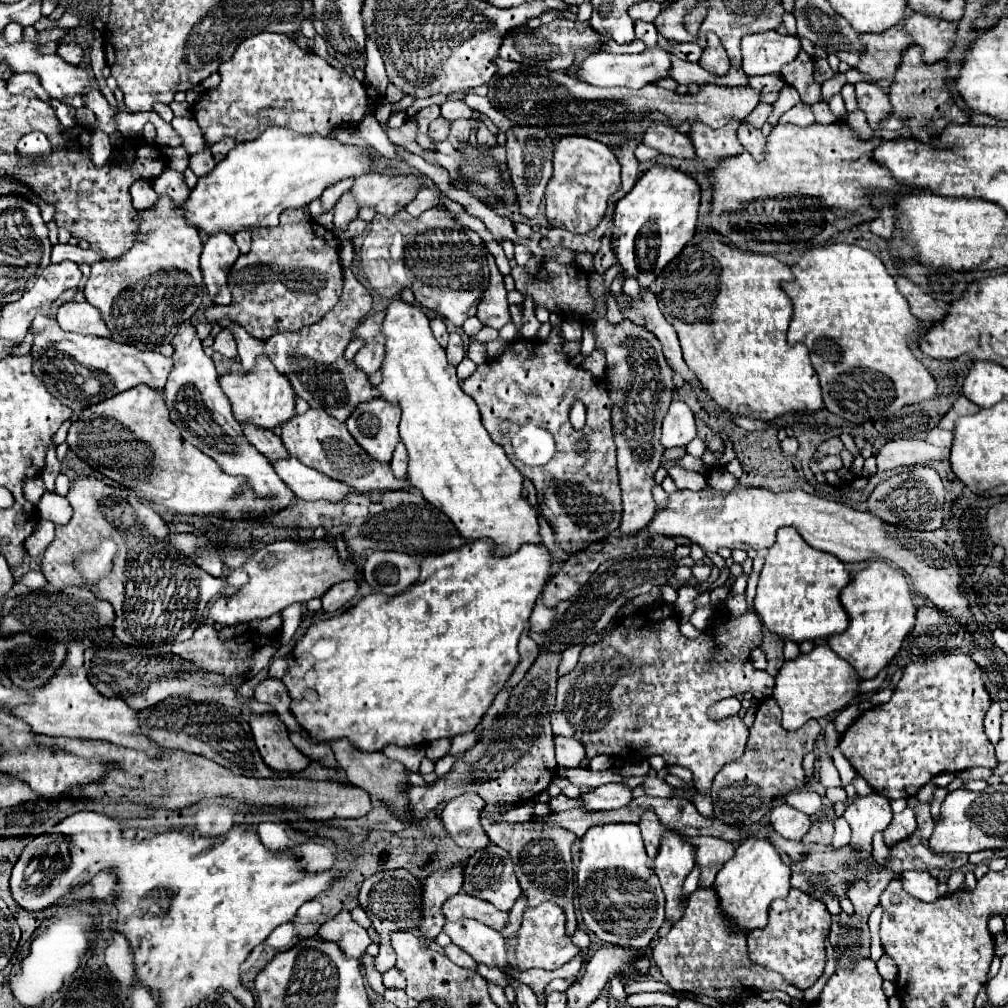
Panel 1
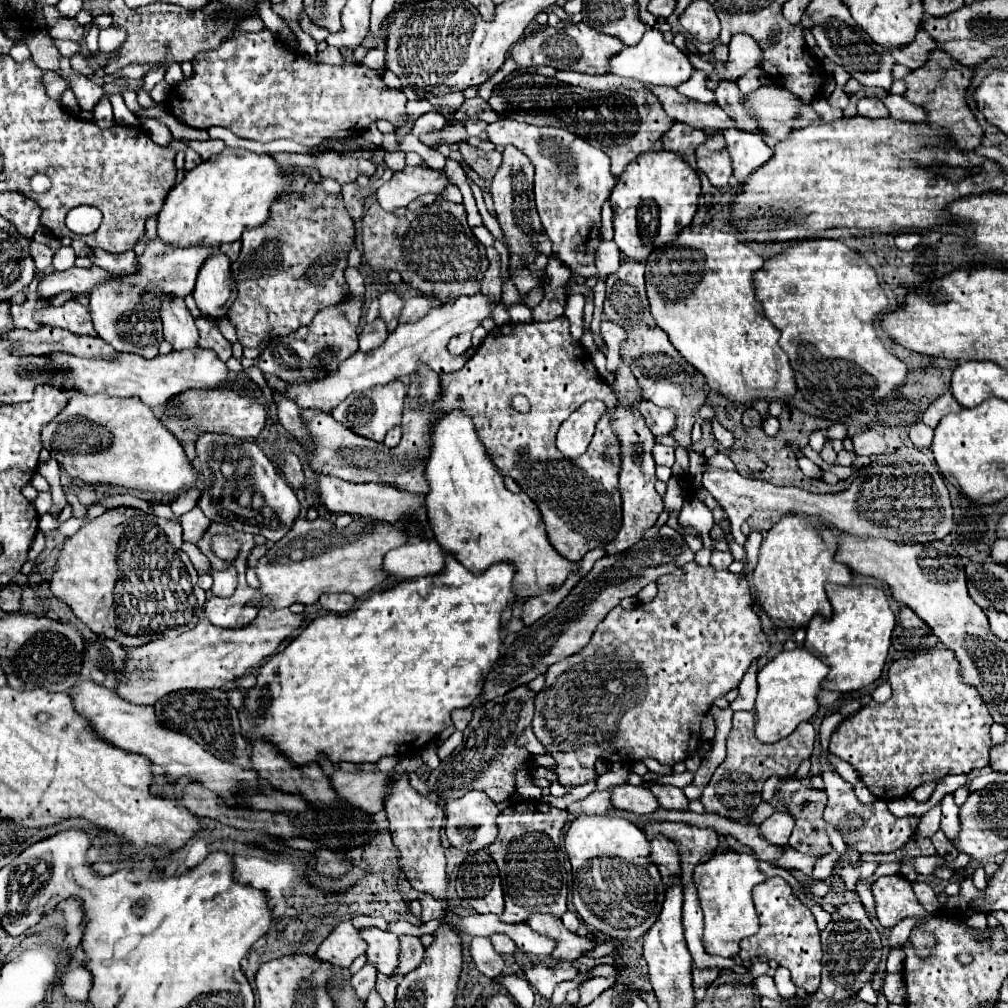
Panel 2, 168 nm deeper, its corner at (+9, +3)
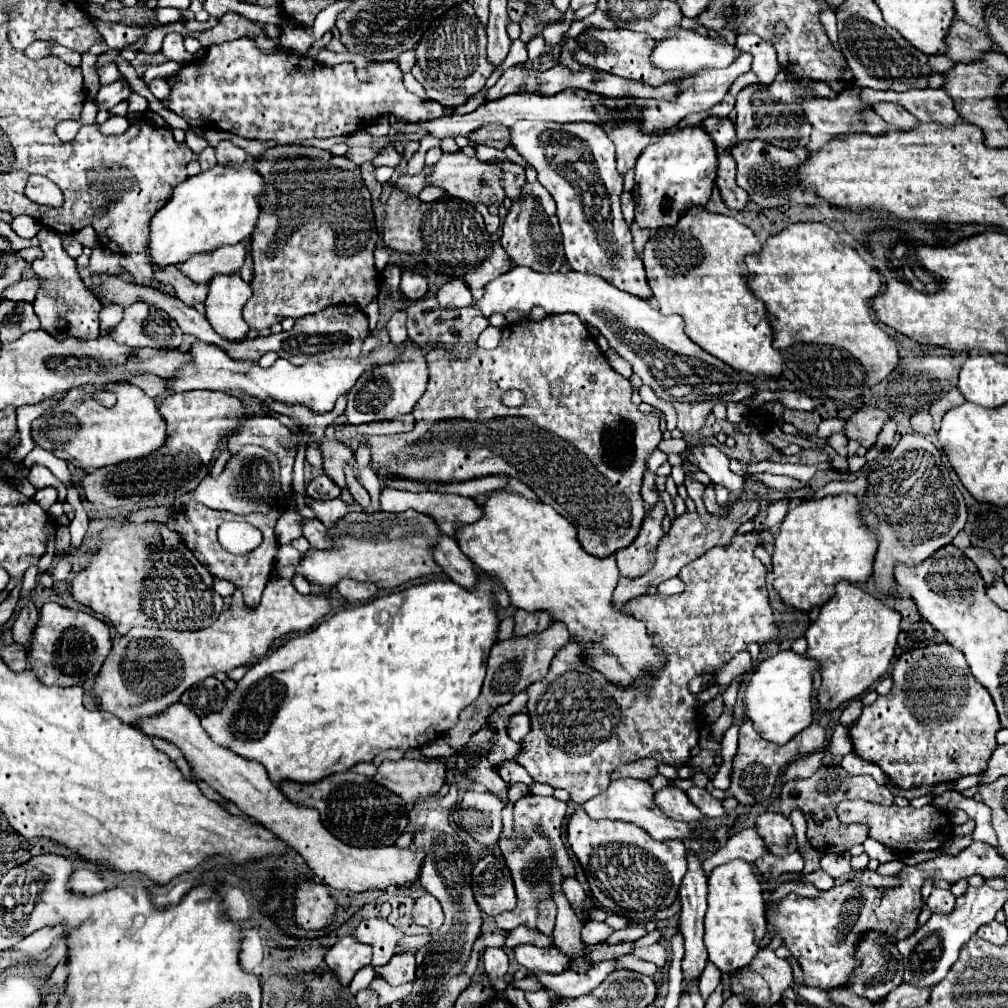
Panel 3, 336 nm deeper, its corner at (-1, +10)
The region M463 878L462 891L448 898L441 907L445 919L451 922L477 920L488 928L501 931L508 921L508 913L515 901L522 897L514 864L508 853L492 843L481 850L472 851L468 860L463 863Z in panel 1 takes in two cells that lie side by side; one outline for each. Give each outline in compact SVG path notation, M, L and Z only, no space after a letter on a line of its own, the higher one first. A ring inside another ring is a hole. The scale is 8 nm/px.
M492 843L481 850L470 853L468 860L463 863L463 878L462 891L493 904L502 912L509 913L515 901L522 897L511 858L506 851L503 851L503 848Z
M465 891L448 898L441 910L447 921L477 920L488 928L498 931L503 929L509 918L507 912L499 911L493 904L470 896Z

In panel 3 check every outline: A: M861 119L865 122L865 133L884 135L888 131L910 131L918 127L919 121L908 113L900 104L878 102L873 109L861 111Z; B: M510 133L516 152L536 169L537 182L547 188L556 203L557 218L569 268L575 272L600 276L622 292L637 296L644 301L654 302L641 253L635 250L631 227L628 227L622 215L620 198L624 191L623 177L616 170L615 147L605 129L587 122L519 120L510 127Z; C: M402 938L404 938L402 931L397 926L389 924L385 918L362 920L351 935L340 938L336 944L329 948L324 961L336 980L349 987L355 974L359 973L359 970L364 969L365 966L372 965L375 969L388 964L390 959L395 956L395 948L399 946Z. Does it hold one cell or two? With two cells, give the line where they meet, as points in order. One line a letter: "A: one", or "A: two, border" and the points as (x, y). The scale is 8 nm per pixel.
A: two, border (872, 109), (883, 119), (892, 129)
B: one
C: two, border (351, 935), (358, 941), (366, 943), (371, 947), (371, 964)

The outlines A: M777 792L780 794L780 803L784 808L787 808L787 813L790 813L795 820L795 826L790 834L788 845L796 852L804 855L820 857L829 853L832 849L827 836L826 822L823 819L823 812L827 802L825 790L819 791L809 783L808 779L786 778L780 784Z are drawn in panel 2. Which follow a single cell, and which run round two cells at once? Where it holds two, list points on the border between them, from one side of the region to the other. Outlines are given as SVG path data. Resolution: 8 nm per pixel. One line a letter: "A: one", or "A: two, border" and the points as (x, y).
A: one

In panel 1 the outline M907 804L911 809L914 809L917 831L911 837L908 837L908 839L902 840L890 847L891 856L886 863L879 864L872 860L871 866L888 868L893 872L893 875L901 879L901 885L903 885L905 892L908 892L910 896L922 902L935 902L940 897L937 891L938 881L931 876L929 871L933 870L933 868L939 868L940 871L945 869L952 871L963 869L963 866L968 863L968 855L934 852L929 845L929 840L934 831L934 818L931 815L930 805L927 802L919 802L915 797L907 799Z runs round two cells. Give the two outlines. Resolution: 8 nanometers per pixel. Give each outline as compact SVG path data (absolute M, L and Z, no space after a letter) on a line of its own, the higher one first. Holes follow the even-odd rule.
M915 797L907 799L907 804L911 809L914 809L917 831L911 837L908 837L908 839L902 840L890 847L891 856L886 863L879 864L872 860L871 866L888 868L896 877L906 871L924 872L933 870L933 868L939 868L940 871L945 869L952 871L963 869L963 866L968 863L968 855L962 855L960 853L937 853L931 849L929 840L934 831L934 818L931 815L930 805L927 802L919 802Z
M906 871L898 876L905 892L922 902L935 902L939 899L937 891L938 881L931 876L929 871Z

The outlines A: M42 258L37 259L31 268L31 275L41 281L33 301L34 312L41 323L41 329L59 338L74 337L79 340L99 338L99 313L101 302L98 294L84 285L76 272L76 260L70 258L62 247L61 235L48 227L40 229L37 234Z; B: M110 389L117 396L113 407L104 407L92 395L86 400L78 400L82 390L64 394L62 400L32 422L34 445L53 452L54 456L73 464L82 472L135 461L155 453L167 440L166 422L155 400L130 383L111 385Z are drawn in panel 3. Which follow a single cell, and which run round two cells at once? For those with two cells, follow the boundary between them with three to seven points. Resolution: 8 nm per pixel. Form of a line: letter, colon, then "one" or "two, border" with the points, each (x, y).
A: one
B: one

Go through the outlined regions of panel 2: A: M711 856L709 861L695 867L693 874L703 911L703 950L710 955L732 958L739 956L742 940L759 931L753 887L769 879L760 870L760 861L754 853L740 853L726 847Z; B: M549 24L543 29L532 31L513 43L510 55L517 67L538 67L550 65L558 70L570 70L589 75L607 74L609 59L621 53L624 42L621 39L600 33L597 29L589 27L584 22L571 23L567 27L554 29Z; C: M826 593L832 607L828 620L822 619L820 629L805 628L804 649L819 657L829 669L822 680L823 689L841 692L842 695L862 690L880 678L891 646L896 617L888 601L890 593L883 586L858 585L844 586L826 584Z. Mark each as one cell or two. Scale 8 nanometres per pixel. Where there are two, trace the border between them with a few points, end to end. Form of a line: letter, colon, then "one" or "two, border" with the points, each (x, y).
A: one
B: one
C: one

